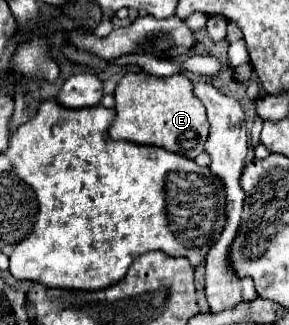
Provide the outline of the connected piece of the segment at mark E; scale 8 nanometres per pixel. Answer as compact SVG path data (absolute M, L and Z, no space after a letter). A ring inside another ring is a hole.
M145 72L125 74L115 88L115 112L117 118L109 128L109 136L113 140L159 146L189 160L203 152L203 142L209 134L205 106L193 94L191 80L183 74L167 78L157 78Z

